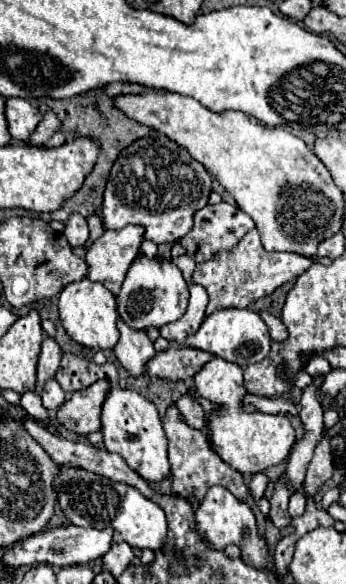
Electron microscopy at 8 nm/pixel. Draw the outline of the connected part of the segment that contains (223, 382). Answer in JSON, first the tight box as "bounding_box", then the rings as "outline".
{"bounding_box":[194,357,294,475],"outline":[[[214,357],[208,361],[200,373],[194,375],[196,391],[212,401],[216,409],[206,415],[206,425],[210,433],[206,435],[212,451],[230,467],[242,475],[252,475],[278,465],[284,461],[294,445],[294,429],[286,415],[266,415],[266,413],[246,413],[244,411],[244,377],[236,363]]]}

